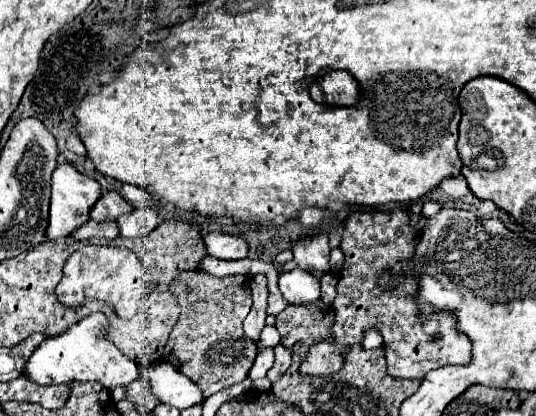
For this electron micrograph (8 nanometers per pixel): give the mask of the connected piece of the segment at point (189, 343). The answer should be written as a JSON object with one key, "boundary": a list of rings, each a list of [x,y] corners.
{"boundary":[[[182,272],[180,280],[172,284],[172,292],[176,294],[180,306],[182,306],[182,316],[172,330],[168,344],[166,344],[166,360],[174,364],[182,374],[186,374],[194,384],[198,384],[204,392],[204,396],[212,396],[214,392],[228,388],[232,384],[242,382],[258,354],[258,346],[254,340],[246,338],[242,332],[242,322],[246,314],[250,312],[252,306],[252,294],[250,294],[250,278],[248,276],[212,276],[206,272]]]}

